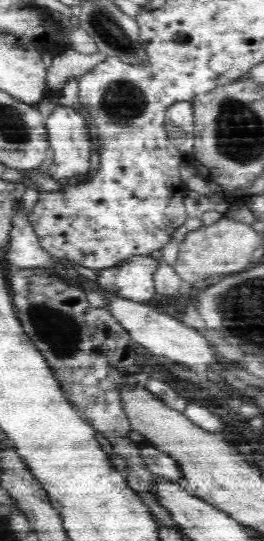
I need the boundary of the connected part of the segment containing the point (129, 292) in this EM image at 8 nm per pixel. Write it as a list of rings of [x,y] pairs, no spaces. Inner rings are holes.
[[[149,254],[133,256],[100,271],[98,282],[108,291],[118,291],[133,301],[157,302],[154,277],[162,263]]]

